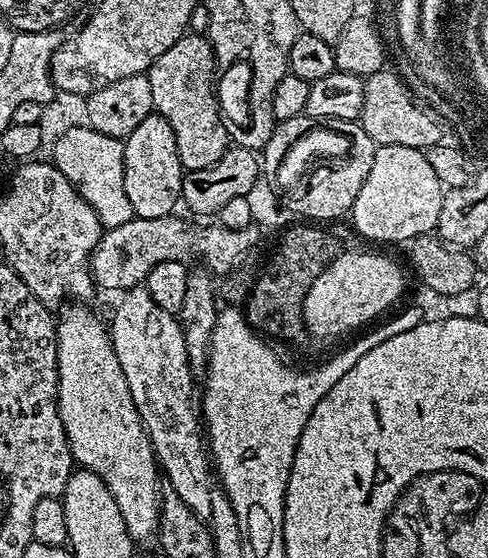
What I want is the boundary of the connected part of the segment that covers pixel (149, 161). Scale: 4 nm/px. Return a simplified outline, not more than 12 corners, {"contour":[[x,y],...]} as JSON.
{"contour":[[157,112],[124,139],[135,218],[180,206],[176,132]]}

